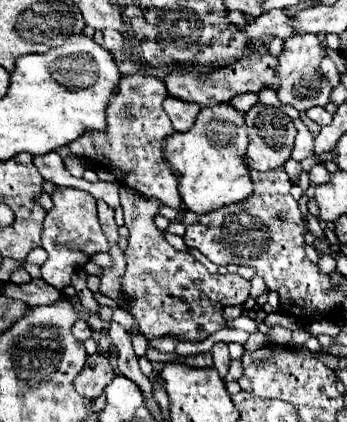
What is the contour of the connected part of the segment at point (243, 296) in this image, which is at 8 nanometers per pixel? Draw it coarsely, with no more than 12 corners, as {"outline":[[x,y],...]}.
{"outline":[[120,187],[123,292],[145,338],[203,340],[249,280],[211,274]]}

